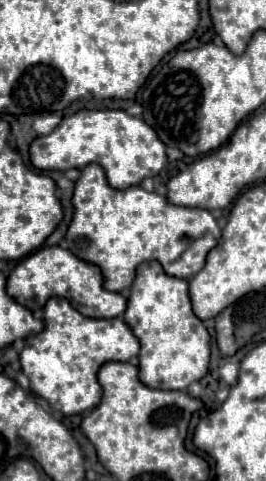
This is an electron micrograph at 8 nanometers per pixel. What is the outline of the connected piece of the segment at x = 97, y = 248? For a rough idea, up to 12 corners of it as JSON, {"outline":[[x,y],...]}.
{"outline":[[75,181],[67,249],[127,293],[159,261],[193,277],[221,237],[207,209]]}

